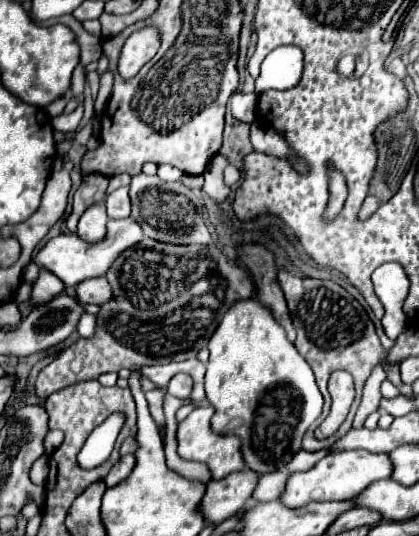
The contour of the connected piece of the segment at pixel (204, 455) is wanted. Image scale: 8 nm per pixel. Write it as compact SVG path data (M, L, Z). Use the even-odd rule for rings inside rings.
M196 407L180 425L178 425L178 455L188 461L204 461L208 463L214 479L224 479L232 471L244 469L242 459L242 443L238 437L222 437L210 429L210 417L214 415L214 407Z

